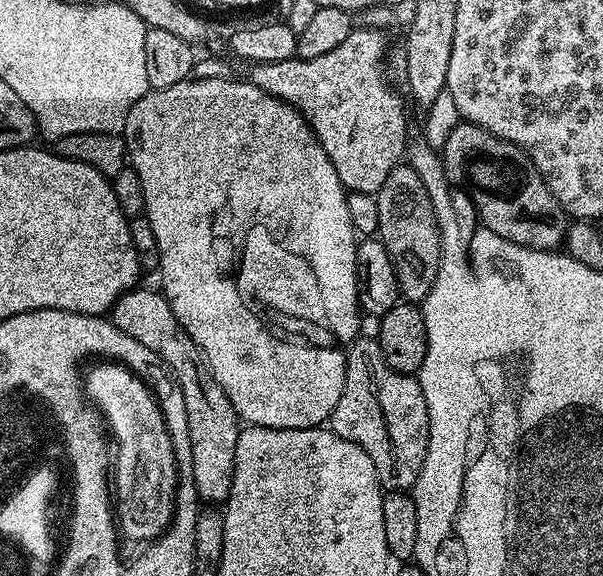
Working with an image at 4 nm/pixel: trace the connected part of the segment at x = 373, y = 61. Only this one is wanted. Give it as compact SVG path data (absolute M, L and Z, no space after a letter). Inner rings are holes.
M351 29L350 35L324 56L253 63L248 80L301 112L347 191L377 195L388 172L403 161L408 119L401 96L389 86L384 73L388 45L382 39L383 31L361 29Z

